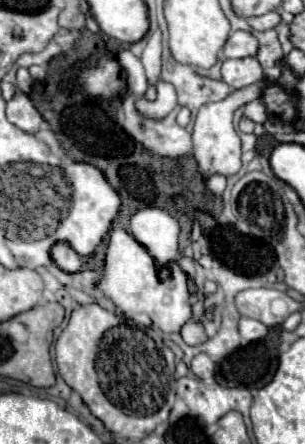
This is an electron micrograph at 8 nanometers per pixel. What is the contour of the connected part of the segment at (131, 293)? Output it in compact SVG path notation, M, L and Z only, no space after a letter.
M113 227L105 257L105 269L99 275L99 287L123 311L145 313L151 317L153 325L171 333L179 331L191 319L191 305L187 303L189 299L187 275L181 271L177 263L171 263L169 271L171 271L169 279L161 281L155 259L149 255L149 251L141 243L137 243L133 235L127 233L125 229Z

